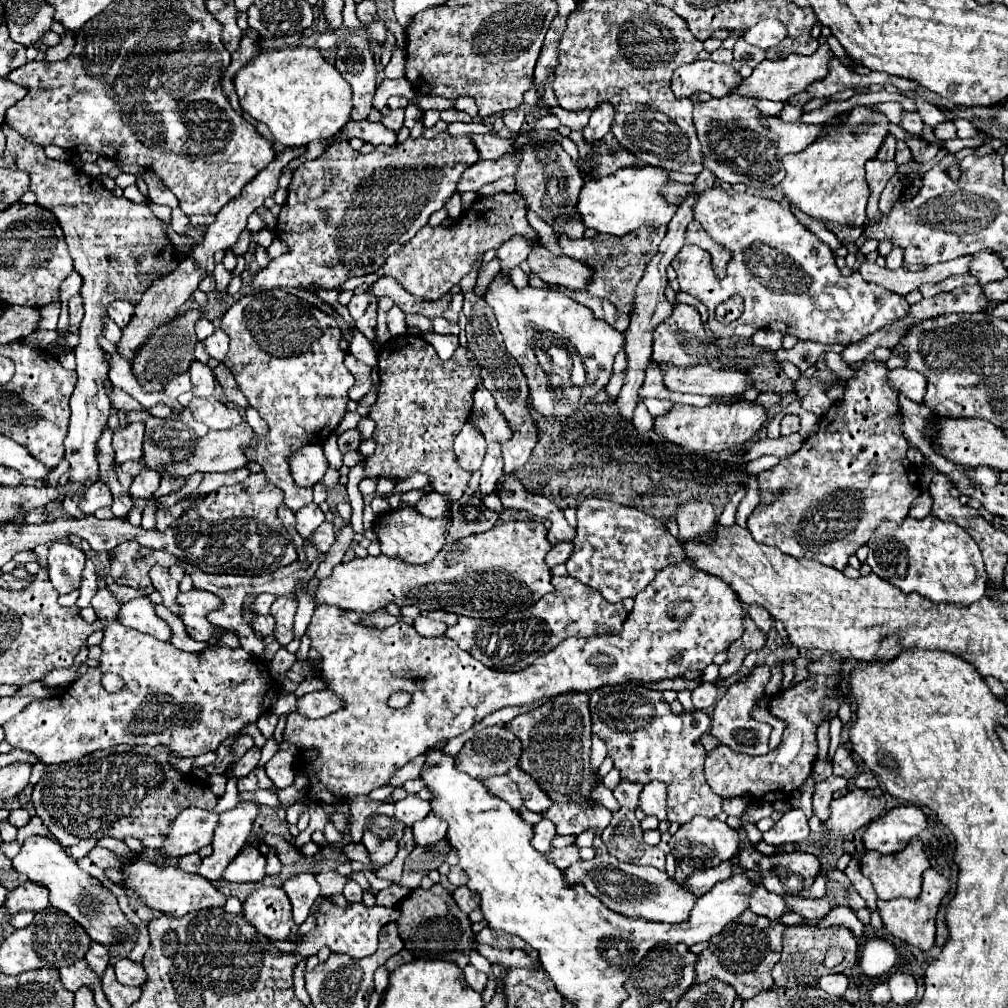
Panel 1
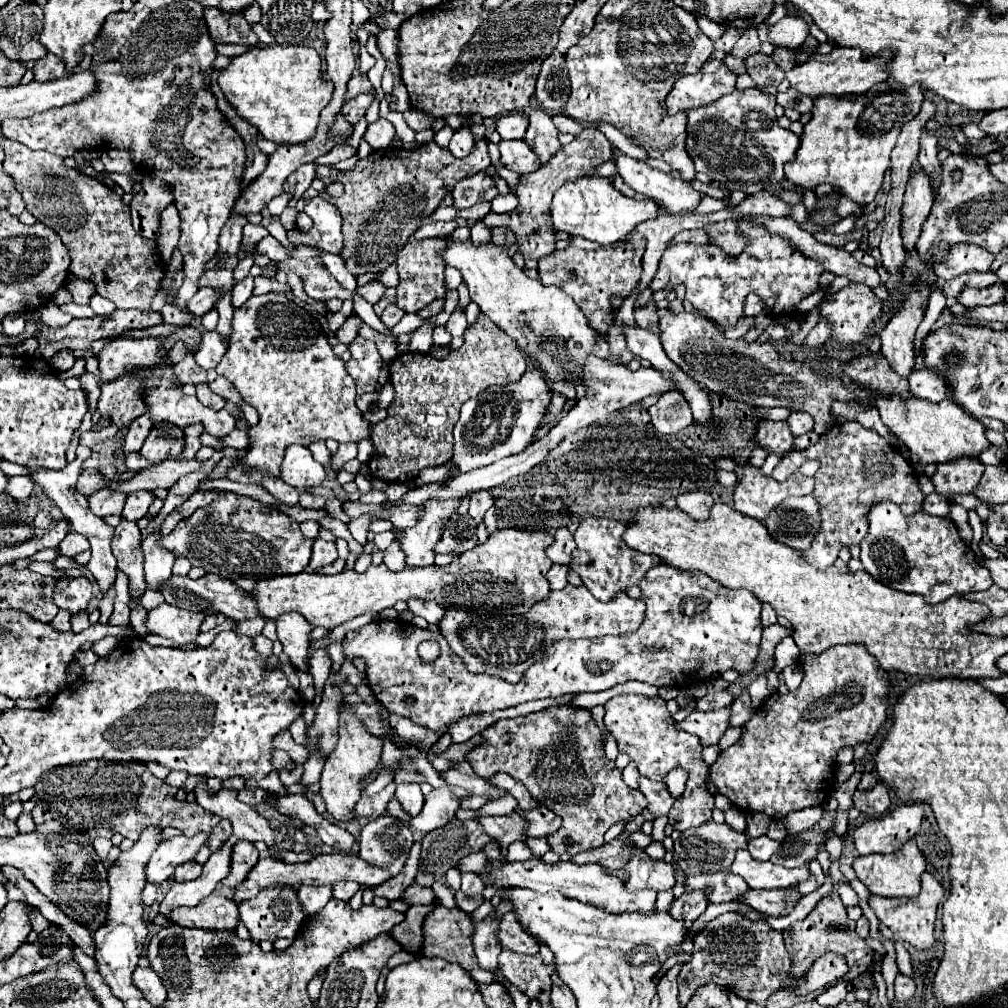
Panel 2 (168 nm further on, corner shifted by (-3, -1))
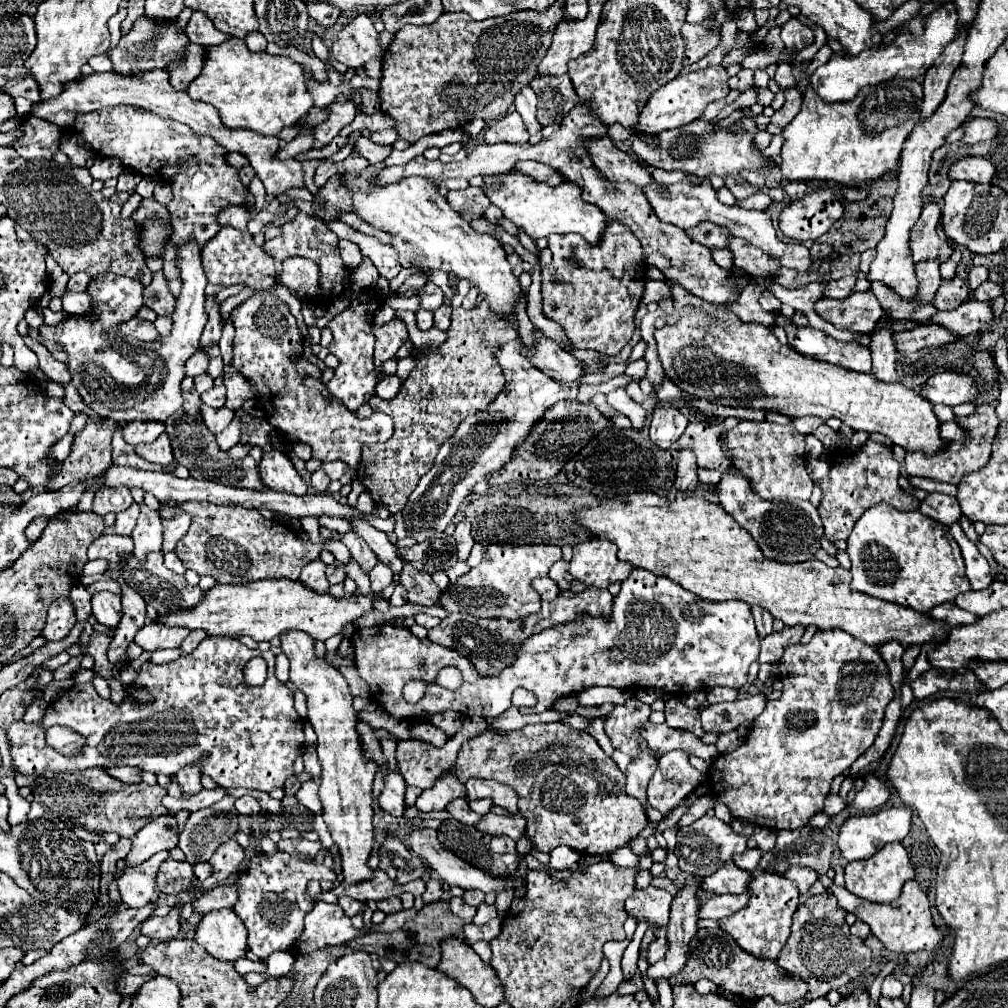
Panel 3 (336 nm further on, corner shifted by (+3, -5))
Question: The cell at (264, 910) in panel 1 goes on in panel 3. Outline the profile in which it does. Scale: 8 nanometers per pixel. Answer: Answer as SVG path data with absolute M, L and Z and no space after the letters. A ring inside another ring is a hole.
M278 849L270 855L258 853L250 857L248 867L238 874L238 901L232 911L244 921L248 929L248 947L256 957L268 959L270 953L286 951L296 943L304 927L304 917L316 903L308 895L308 883L314 879L334 881L336 873L302 853L286 853Z

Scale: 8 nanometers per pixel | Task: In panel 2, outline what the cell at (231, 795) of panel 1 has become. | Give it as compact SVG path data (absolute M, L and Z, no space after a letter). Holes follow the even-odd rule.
M222 819L222 821L212 829L212 837L208 839L210 843L206 843L206 845L210 847L210 851L216 851L226 839L230 839L230 835L232 835L232 827L230 827L228 819Z

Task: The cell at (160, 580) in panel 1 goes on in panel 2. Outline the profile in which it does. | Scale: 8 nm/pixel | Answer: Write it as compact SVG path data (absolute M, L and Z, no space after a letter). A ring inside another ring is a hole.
M154 533L142 543L146 583L148 583L148 589L156 589L156 591L160 591L160 587L164 587L164 583L170 579L172 565L174 565L174 555L168 549L156 545L158 537L160 533Z

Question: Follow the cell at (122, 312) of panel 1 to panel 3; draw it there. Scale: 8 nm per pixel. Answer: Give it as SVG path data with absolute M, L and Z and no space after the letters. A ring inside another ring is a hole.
M64 291L62 295L62 309L70 315L80 315L90 311L90 295L88 293L70 293Z

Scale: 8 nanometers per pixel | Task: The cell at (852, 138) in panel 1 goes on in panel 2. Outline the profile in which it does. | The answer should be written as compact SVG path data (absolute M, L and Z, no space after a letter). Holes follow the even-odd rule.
M894 79L874 85L856 101L834 95L818 97L812 107L812 119L804 125L796 159L784 167L786 179L798 189L816 189L822 183L830 183L860 207L872 203L890 165L896 135L920 111L922 101L920 85L904 87Z

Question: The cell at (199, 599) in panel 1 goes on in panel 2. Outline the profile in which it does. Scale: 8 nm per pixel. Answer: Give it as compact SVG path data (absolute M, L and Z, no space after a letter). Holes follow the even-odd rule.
M162 603L148 615L148 631L176 641L180 647L192 643L200 635L200 623L204 621L202 611L188 611Z

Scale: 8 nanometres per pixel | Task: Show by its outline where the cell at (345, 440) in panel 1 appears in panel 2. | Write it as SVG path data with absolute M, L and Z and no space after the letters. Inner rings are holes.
M340 443L338 451L332 455L332 469L338 473L342 469L342 465L350 459L354 459L358 455L358 447L356 443Z

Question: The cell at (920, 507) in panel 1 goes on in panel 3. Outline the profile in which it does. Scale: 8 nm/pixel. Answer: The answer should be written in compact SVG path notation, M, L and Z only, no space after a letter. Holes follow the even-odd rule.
M928 493L928 497L920 503L918 509L926 517L930 517L946 527L960 521L960 517L962 517L958 499L952 495L944 495L944 493Z

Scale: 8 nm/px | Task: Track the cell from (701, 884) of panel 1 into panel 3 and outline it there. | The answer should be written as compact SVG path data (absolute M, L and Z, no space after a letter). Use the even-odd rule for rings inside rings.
M662 927L660 931L656 931L652 943L648 945L648 955L646 955L648 965L660 961L664 957L664 951L666 951L666 927Z

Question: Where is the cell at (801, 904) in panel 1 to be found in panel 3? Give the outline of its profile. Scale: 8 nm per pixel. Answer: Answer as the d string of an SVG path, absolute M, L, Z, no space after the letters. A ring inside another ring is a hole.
M748 893L740 895L712 895L710 899L700 903L698 919L722 919L742 909L748 903Z

